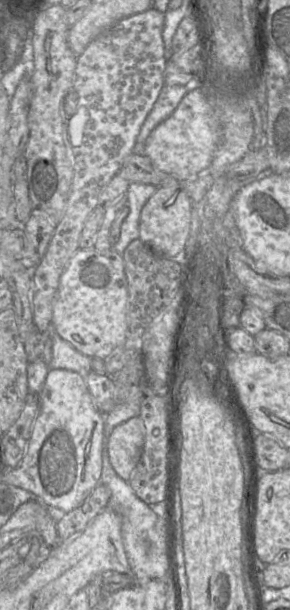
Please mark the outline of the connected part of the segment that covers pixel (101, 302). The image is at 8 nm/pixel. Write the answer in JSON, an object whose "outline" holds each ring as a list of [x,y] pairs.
{"outline":[[[94,248],[79,249],[60,276],[53,303],[51,324],[56,333],[78,352],[91,358],[106,359],[127,339],[127,308],[127,278],[122,254],[113,248],[106,252],[98,252]]]}

